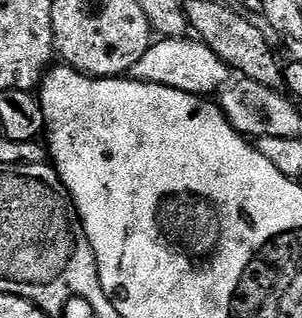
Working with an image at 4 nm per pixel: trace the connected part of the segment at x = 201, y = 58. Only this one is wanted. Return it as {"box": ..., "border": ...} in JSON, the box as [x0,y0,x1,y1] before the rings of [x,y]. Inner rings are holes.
{"box":[130,36,230,96],"border":[[[185,36],[183,38],[160,38],[153,41],[146,56],[142,56],[138,64],[134,64],[130,74],[140,82],[153,82],[162,84],[166,88],[178,88],[182,92],[212,96],[229,81],[230,68],[205,42]]]}

